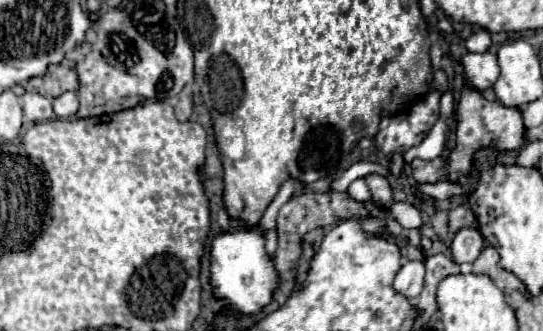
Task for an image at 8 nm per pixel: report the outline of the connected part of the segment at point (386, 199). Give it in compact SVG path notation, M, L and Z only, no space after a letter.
M368 174L364 180L366 180L366 184L368 184L370 190L372 190L372 202L374 202L378 208L388 210L388 208L392 206L392 202L394 202L394 198L392 198L392 188L390 188L390 184L388 184L388 178L384 178L384 176L380 176L380 174Z

